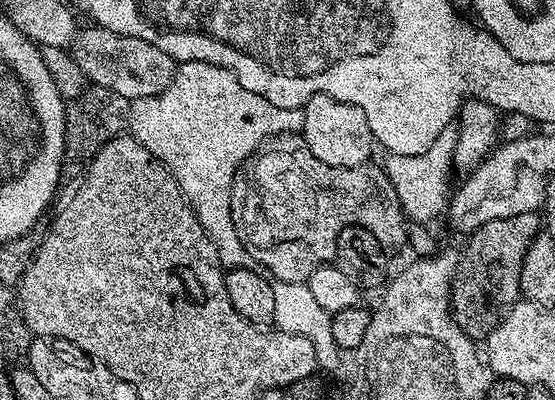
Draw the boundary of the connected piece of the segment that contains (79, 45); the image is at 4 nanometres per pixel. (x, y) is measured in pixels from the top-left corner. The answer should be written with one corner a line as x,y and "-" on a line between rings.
99,26
81,27
76,39
70,45
74,62
84,71
85,77
95,87
114,90
114,94
122,94
129,102
138,98
146,98
166,90
176,76
178,62
166,50
158,50
150,42
142,42
141,37
114,34

